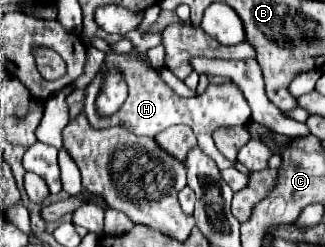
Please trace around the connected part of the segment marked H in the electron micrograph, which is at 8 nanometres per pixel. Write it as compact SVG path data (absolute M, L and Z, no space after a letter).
M129 31L125 35L125 39L129 39L133 43L133 49L129 51L129 55L107 55L105 57L105 65L117 69L123 75L123 79L127 83L127 89L129 89L129 95L127 95L125 103L121 105L121 109L117 113L107 115L107 117L99 115L99 111L95 107L95 99L97 99L97 95L101 91L103 79L101 79L101 75L95 75L93 83L87 87L87 99L85 99L85 111L83 111L89 117L89 123L95 129L107 129L107 127L113 127L113 125L125 125L133 133L147 135L147 137L155 137L159 131L163 131L163 129L167 129L171 125L183 123L183 125L189 125L195 131L199 147L217 163L219 169L233 167L233 169L237 169L237 171L241 171L245 175L251 175L251 171L247 167L241 167L239 163L225 159L215 149L215 143L213 143L213 137L211 137L211 133L213 133L213 129L217 129L217 125L239 125L239 123L247 123L251 119L249 103L245 101L245 97L237 89L237 85L231 83L231 81L227 81L223 85L209 85L203 95L197 95L193 99L183 99L169 85L165 85L165 81L157 75L157 71L151 67L151 63L147 59L147 51L151 47L159 45L161 39L157 35L143 35L139 31Z

